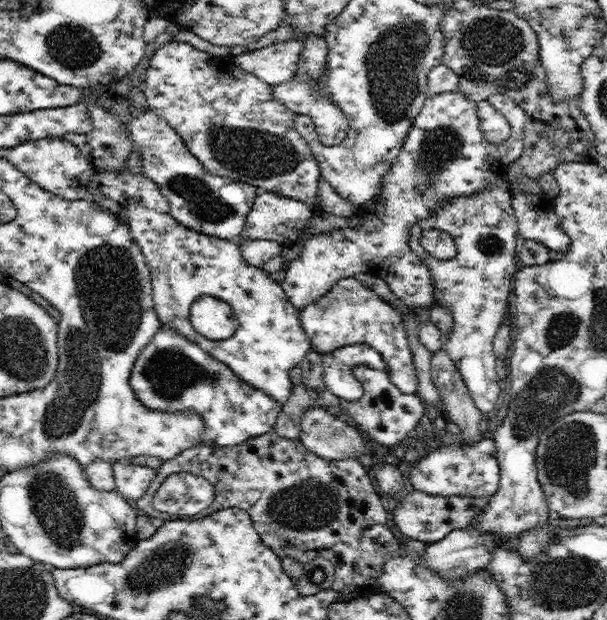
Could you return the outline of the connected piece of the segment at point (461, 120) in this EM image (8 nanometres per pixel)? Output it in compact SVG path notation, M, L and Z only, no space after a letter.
M462 91L426 96L421 111L414 118L413 125L407 132L398 156L386 174L383 174L374 198L353 210L353 214L360 219L360 227L347 227L313 235L304 241L298 258L288 264L286 278L280 284L298 311L318 304L319 300L328 295L342 278L348 279L360 273L376 276L385 281L394 297L398 297L406 306L416 308L434 304L435 281L430 268L413 253L408 244L410 228L416 224L416 220L430 218L432 212L438 210L442 202L452 200L454 196L472 196L480 190L490 188L496 178L507 180L508 162L516 162L522 156L525 145L523 141L523 126L526 120L524 109L520 108L508 95L492 94L487 99L506 117L511 126L510 140L502 149L486 141L486 137L482 135L482 127L480 127L477 102L466 97Z

